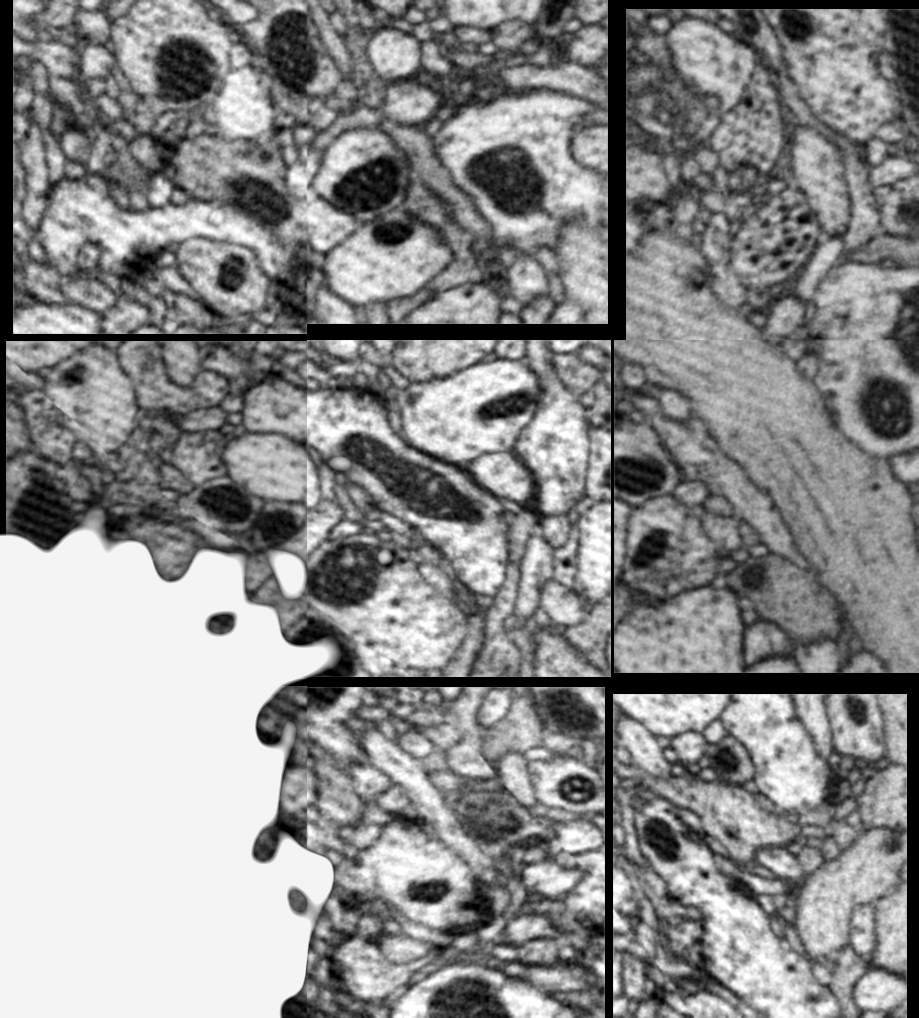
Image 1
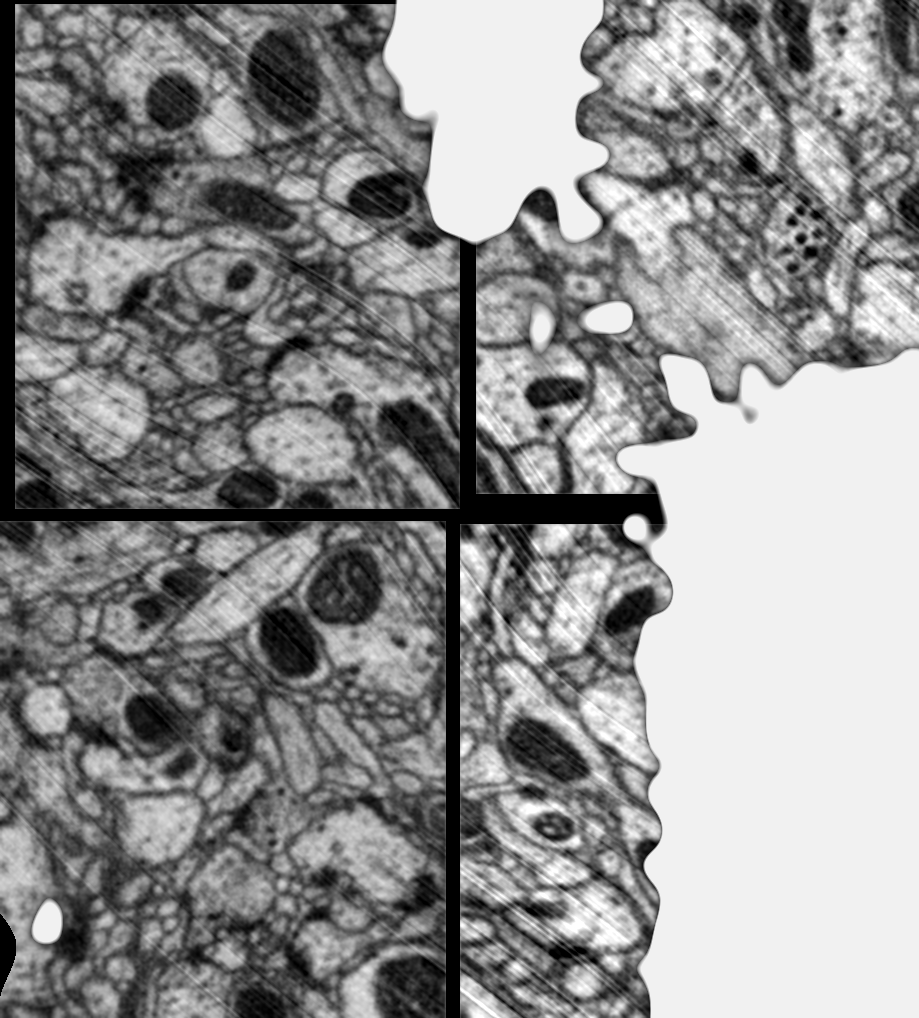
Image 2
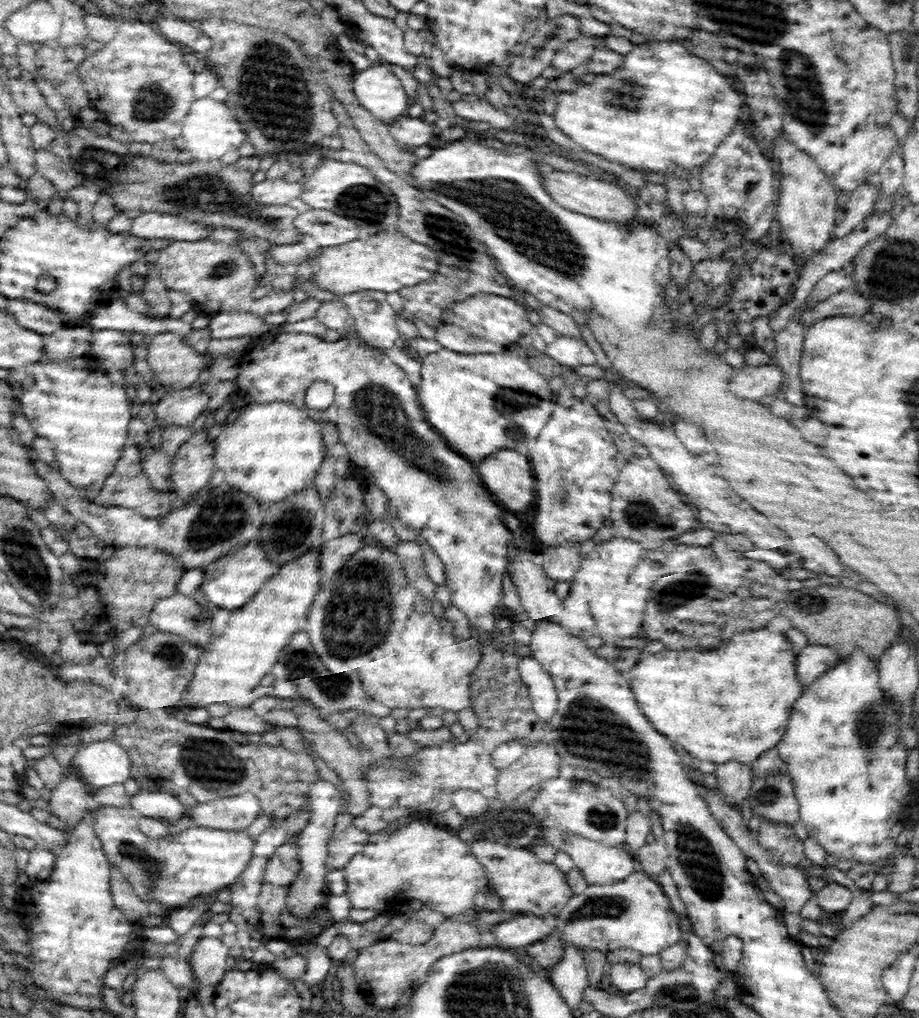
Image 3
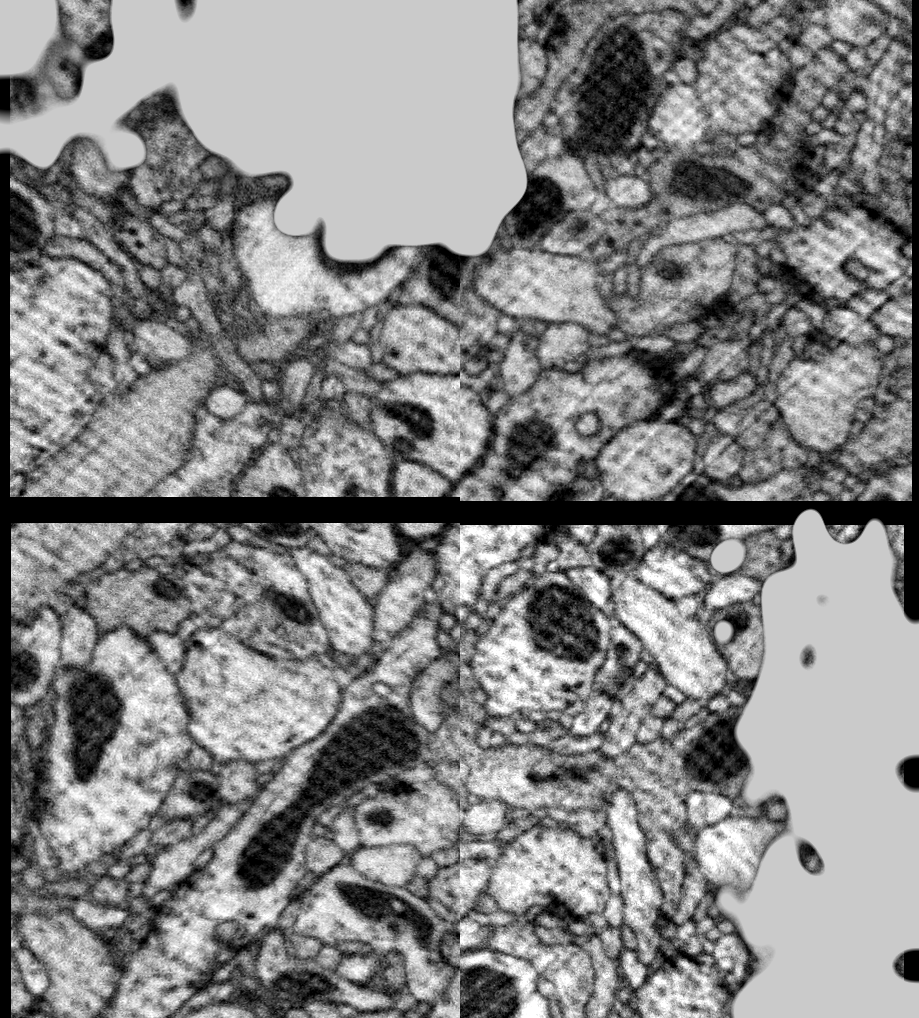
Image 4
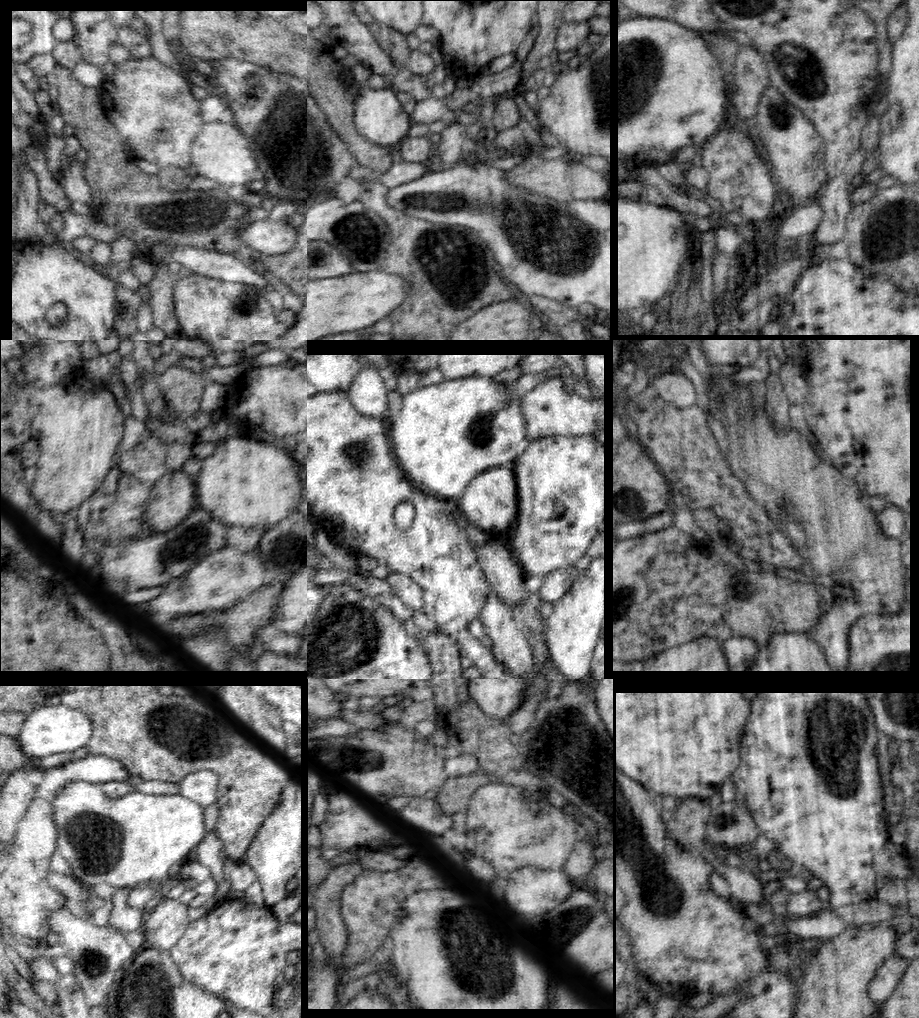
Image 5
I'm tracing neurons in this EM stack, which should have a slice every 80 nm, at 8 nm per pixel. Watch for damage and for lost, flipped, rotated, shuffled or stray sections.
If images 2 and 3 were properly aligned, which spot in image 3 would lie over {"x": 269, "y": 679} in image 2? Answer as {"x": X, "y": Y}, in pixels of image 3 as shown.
{"x": 318, "y": 717}

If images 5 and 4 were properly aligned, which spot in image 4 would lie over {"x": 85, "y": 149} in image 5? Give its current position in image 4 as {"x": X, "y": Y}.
{"x": 805, "y": 132}

